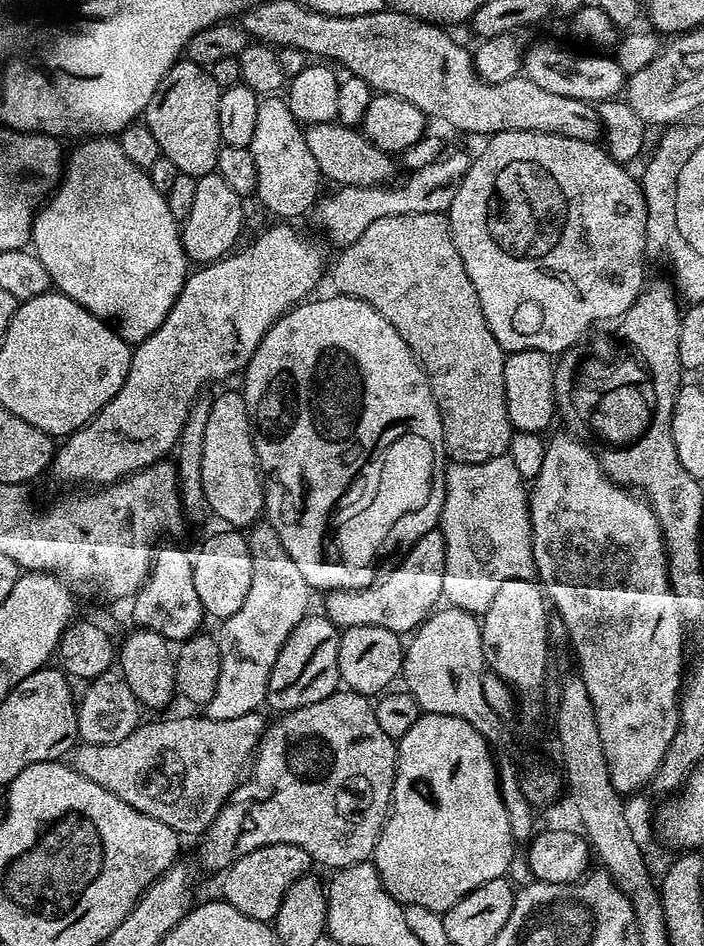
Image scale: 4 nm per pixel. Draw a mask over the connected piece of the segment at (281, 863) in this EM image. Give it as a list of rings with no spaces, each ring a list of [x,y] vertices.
[[[271,844],[265,848],[254,850],[238,862],[234,862],[223,873],[224,892],[222,898],[234,910],[246,914],[251,920],[265,922],[275,921],[278,906],[282,906],[282,898],[286,898],[286,890],[298,882],[309,871],[310,861],[306,850],[298,850],[289,844]]]

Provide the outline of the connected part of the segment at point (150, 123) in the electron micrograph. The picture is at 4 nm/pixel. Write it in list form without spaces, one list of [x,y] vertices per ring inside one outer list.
[[[181,58],[174,66],[170,66],[162,82],[158,82],[150,102],[144,107],[143,123],[147,124],[150,134],[154,134],[161,156],[170,158],[170,162],[174,162],[178,171],[197,178],[216,171],[216,156],[222,147],[218,130],[218,98],[221,91],[218,82],[214,82],[211,71],[205,65]]]

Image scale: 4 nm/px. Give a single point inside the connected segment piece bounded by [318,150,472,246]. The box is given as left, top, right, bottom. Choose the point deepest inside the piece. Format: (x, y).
(345, 214)

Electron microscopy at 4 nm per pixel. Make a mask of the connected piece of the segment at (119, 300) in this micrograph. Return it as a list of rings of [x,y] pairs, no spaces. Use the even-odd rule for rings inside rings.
[[[88,138],[71,153],[66,156],[64,175],[60,177],[60,182],[56,186],[55,192],[48,197],[46,203],[37,211],[36,217],[32,219],[32,234],[30,237],[31,251],[35,252],[38,262],[46,266],[46,274],[50,274],[55,291],[68,296],[74,302],[78,302],[90,314],[97,316],[99,320],[106,324],[111,324],[113,330],[117,332],[129,346],[141,344],[162,322],[166,322],[166,314],[174,306],[178,294],[182,290],[185,280],[190,275],[190,261],[184,255],[184,243],[180,240],[181,225],[170,214],[170,206],[165,193],[154,190],[154,182],[150,182],[147,171],[138,166],[134,166],[126,154],[122,154],[122,146],[116,138]]]

